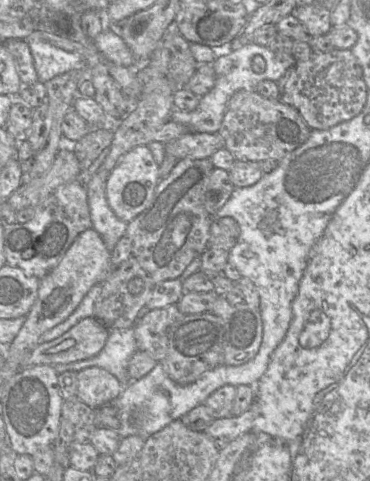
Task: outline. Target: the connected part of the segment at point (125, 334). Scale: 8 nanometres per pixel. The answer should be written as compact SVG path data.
M134 328L108 329L108 339L103 349L94 357L68 364L52 365L58 374L79 372L88 367L100 367L114 375L124 386L132 382L128 362L138 350Z

